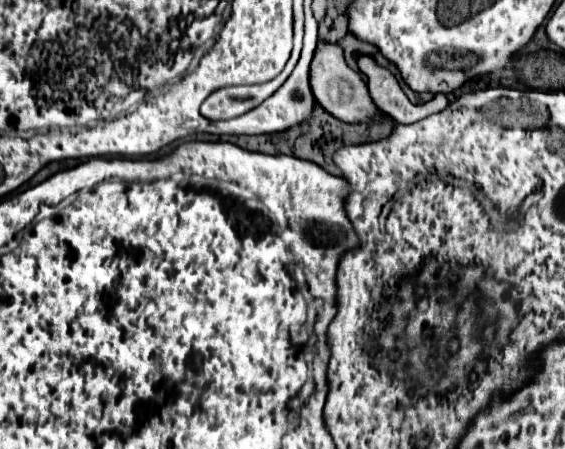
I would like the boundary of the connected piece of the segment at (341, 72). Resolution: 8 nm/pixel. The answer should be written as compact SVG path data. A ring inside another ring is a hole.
M319 44L315 58L311 62L311 88L315 100L333 116L341 118L343 122L369 122L379 112L373 104L367 84L361 80L357 72L353 72L343 58L343 50L333 44Z

